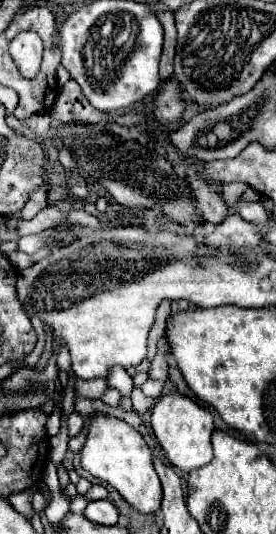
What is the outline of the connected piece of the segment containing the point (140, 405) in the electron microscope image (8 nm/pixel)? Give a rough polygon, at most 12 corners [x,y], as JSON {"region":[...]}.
{"region":[[135,388],[131,394],[133,408],[145,414],[153,404],[155,398],[149,398]]}

